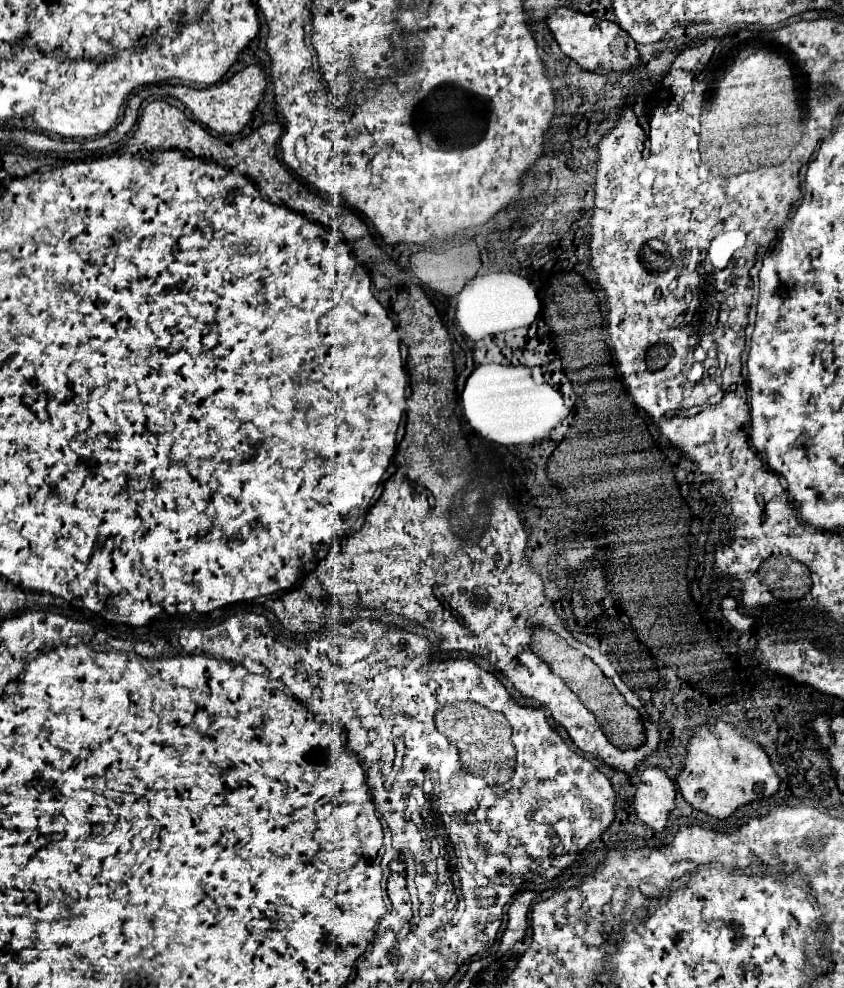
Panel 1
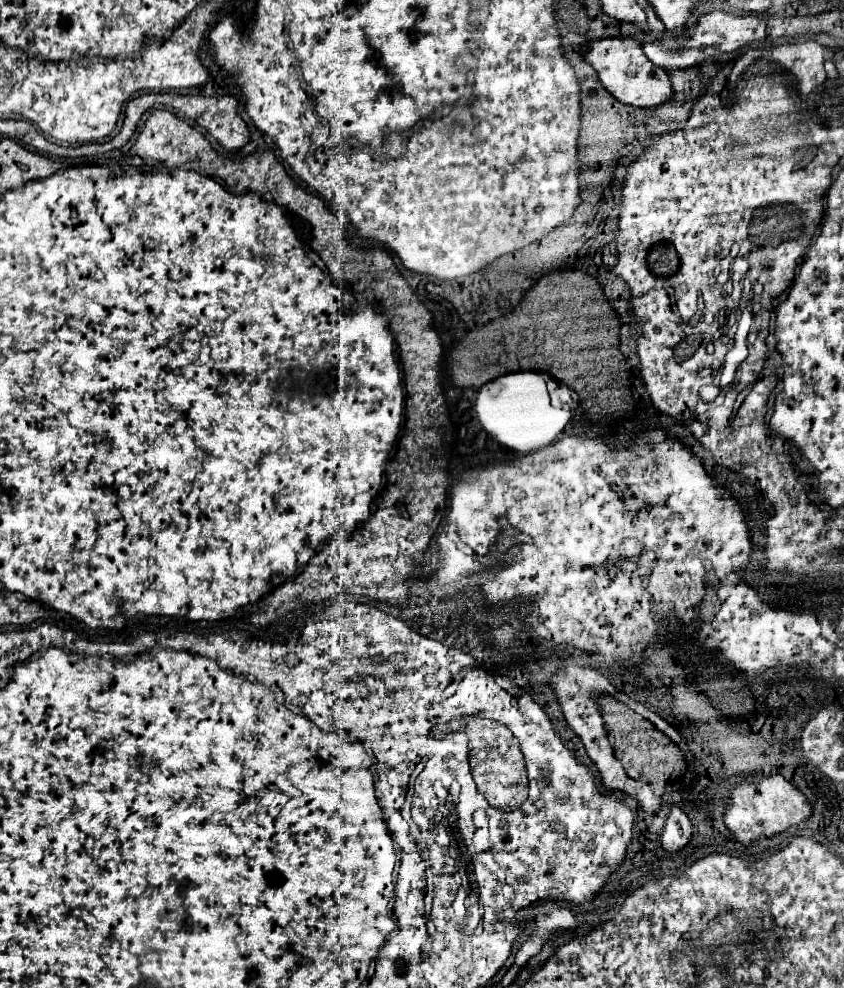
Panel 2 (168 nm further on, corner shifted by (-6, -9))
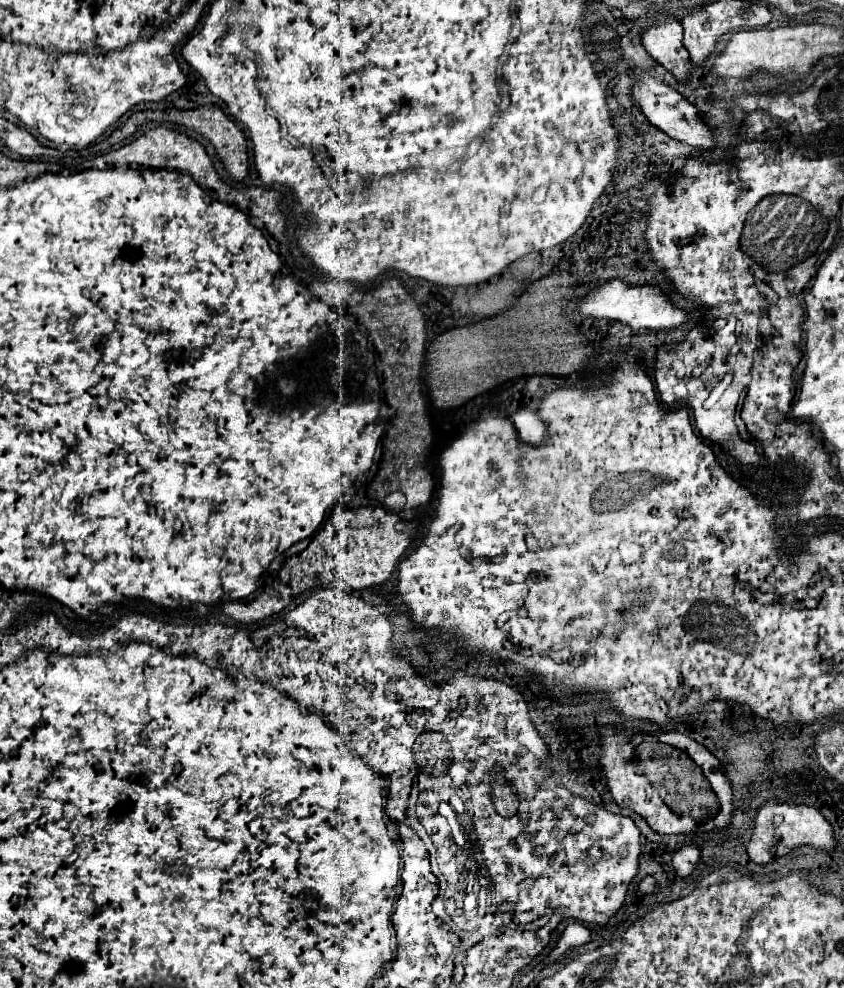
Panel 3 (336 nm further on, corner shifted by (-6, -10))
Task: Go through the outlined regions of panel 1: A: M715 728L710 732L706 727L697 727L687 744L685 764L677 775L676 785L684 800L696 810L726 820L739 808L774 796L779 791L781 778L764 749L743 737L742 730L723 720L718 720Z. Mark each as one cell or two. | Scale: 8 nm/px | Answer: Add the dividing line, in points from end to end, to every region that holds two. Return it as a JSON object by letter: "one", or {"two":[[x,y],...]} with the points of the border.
{"A":"one"}

